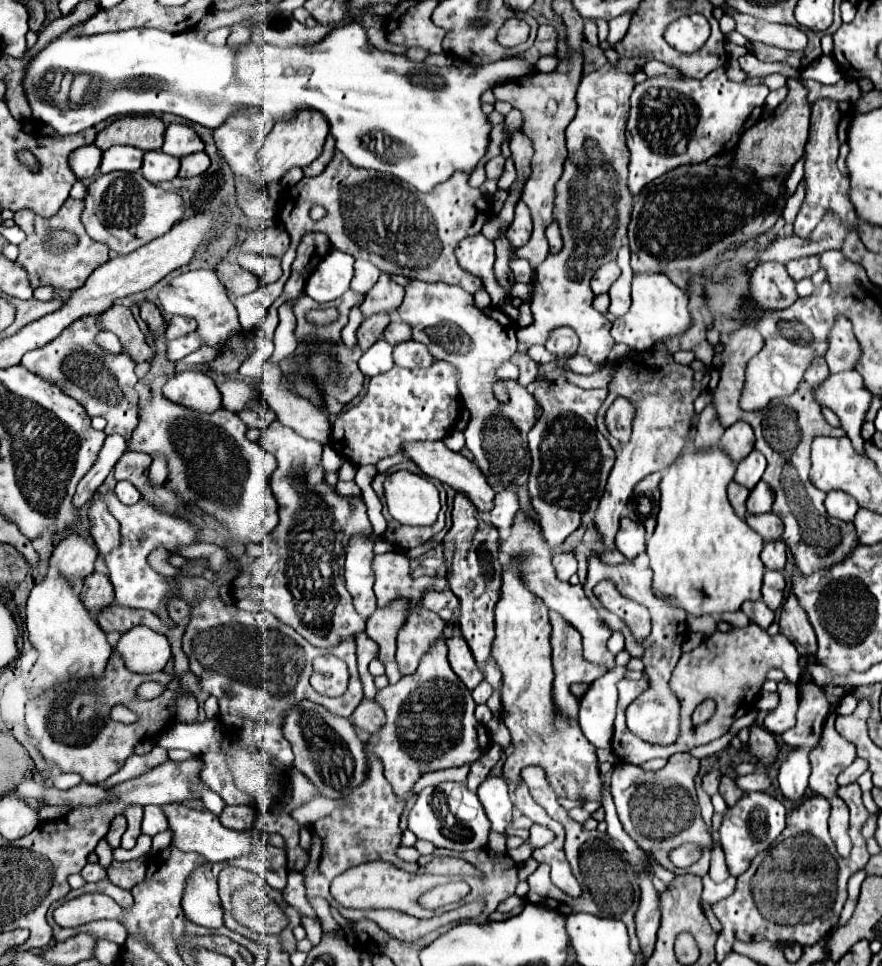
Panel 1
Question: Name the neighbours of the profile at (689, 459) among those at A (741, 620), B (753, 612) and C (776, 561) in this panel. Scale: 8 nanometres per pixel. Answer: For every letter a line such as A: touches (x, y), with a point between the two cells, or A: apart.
A: touches (728, 611)
B: touches (749, 600)
C: touches (760, 557)

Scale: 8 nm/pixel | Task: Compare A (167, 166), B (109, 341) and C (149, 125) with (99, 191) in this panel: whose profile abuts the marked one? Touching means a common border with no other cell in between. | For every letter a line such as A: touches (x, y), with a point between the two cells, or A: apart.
A: touches (148, 180)
B: apart
C: apart

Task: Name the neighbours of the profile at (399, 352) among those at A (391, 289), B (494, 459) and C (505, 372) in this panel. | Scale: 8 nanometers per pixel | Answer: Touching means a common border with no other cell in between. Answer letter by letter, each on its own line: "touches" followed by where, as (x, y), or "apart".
A: apart
B: touches (426, 346)
C: apart

